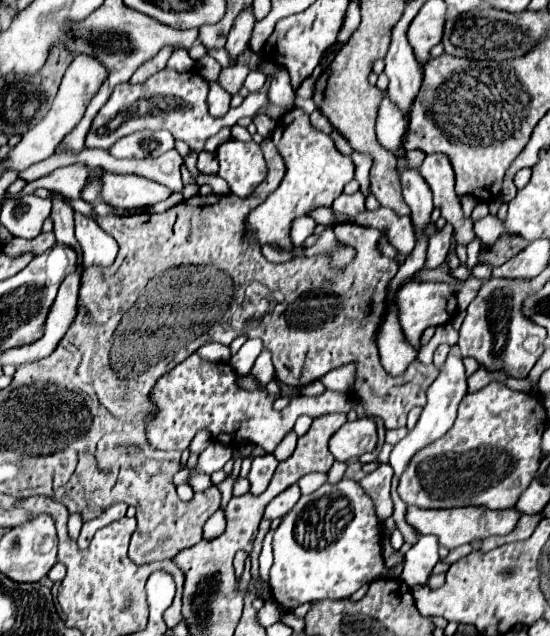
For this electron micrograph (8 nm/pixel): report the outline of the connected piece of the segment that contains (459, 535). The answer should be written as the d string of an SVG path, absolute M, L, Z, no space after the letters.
M408 506L406 508L406 522L416 530L418 536L426 536L432 534L438 538L438 544L454 550L462 544L470 544L474 540L484 540L488 536L496 536L496 534L510 534L514 530L514 526L518 524L520 514L510 508L510 510L488 510L488 508L452 508L452 510L422 510L416 506Z

